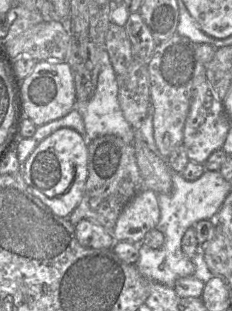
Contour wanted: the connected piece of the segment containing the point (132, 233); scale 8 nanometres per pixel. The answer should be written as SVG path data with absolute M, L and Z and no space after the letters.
M143 189L124 207L112 232L115 242L141 243L160 220L158 194Z

